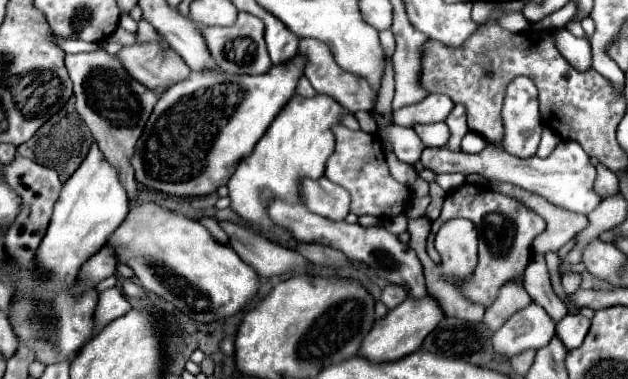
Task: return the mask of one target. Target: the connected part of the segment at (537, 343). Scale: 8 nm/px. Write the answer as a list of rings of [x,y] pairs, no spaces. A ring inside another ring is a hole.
[[[530,303],[528,307],[514,313],[496,333],[494,333],[494,351],[502,359],[510,361],[514,355],[520,355],[526,349],[540,349],[554,337],[556,323],[546,315],[546,311]]]

